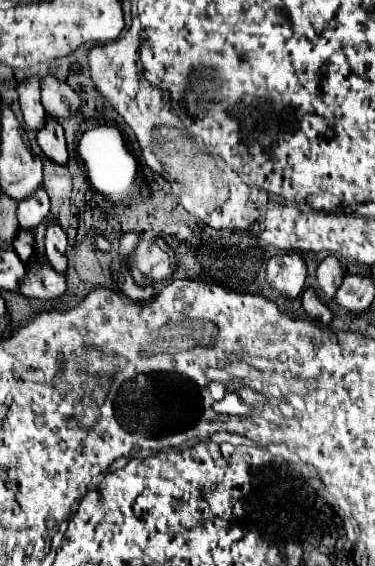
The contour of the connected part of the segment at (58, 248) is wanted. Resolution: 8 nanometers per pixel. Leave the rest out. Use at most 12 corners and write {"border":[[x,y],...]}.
{"border":[[52,218],[46,226],[46,258],[66,272],[66,234]]}

